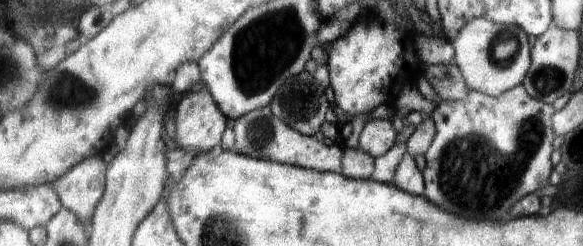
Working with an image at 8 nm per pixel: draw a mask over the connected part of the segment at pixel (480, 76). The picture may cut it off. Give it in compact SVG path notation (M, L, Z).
M483 17L474 18L459 31L459 37L450 42L455 49L454 63L461 69L463 78L472 91L494 97L502 95L513 87L522 84L529 70L528 67L531 67L528 37L526 37L523 28L516 24L497 24Z

